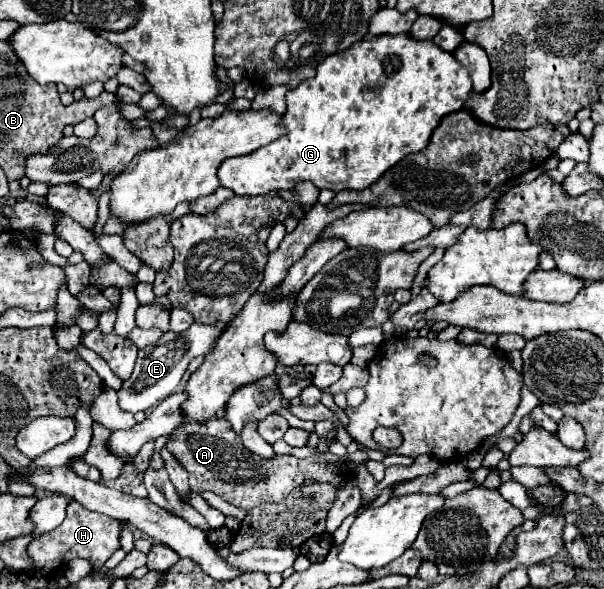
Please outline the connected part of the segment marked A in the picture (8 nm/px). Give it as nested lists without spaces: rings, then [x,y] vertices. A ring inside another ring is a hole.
[[[224,418],[208,420],[206,424],[196,422],[184,422],[176,432],[168,436],[166,448],[180,460],[180,464],[186,468],[190,478],[190,488],[196,494],[202,492],[214,492],[226,502],[234,506],[242,506],[244,510],[250,510],[258,504],[266,502],[280,502],[286,494],[290,494],[294,488],[298,488],[306,478],[318,480],[318,482],[330,482],[338,486],[344,478],[352,476],[352,470],[346,460],[352,460],[356,464],[362,464],[368,460],[366,452],[356,450],[354,454],[346,454],[346,458],[338,458],[330,452],[326,452],[322,458],[314,456],[306,460],[298,460],[296,456],[274,456],[270,462],[262,462],[252,452],[248,452],[242,446],[240,436],[236,436],[230,428],[230,424]],[[326,462],[340,462],[342,468],[330,468]]]

